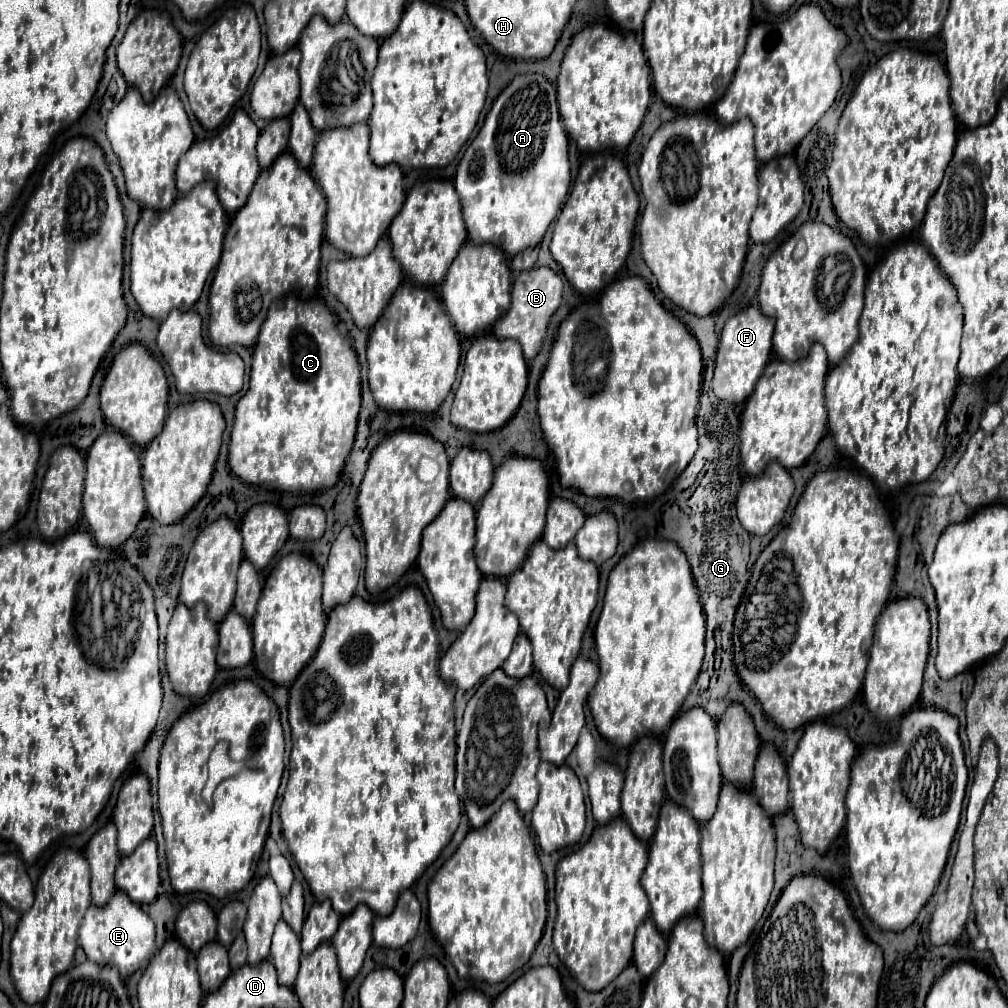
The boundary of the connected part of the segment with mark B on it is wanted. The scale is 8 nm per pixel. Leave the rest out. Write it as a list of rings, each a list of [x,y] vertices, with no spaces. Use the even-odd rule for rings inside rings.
[[[539,266],[539,268],[533,268],[531,272],[519,272],[519,276],[515,276],[513,288],[511,288],[511,308],[507,310],[505,316],[501,316],[495,322],[493,334],[497,338],[519,340],[519,344],[523,348],[523,356],[529,362],[531,358],[535,358],[535,354],[541,348],[541,340],[543,340],[547,322],[561,304],[561,292],[563,292],[561,274],[553,272],[549,266]]]

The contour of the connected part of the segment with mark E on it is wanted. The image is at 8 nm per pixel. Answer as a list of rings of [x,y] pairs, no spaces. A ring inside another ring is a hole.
[[[117,890],[113,898],[105,906],[89,906],[81,928],[79,928],[79,944],[83,946],[89,960],[97,964],[111,964],[119,970],[123,978],[131,976],[135,970],[145,968],[145,964],[155,954],[155,924],[153,920],[129,900],[123,890]]]

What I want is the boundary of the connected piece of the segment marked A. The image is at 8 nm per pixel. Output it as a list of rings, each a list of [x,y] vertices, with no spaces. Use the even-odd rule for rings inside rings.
[[[517,74],[495,98],[479,134],[465,150],[455,172],[455,190],[461,200],[469,240],[475,244],[495,244],[509,256],[537,246],[569,192],[571,164],[567,144],[569,140],[555,100],[555,84],[543,74]]]

